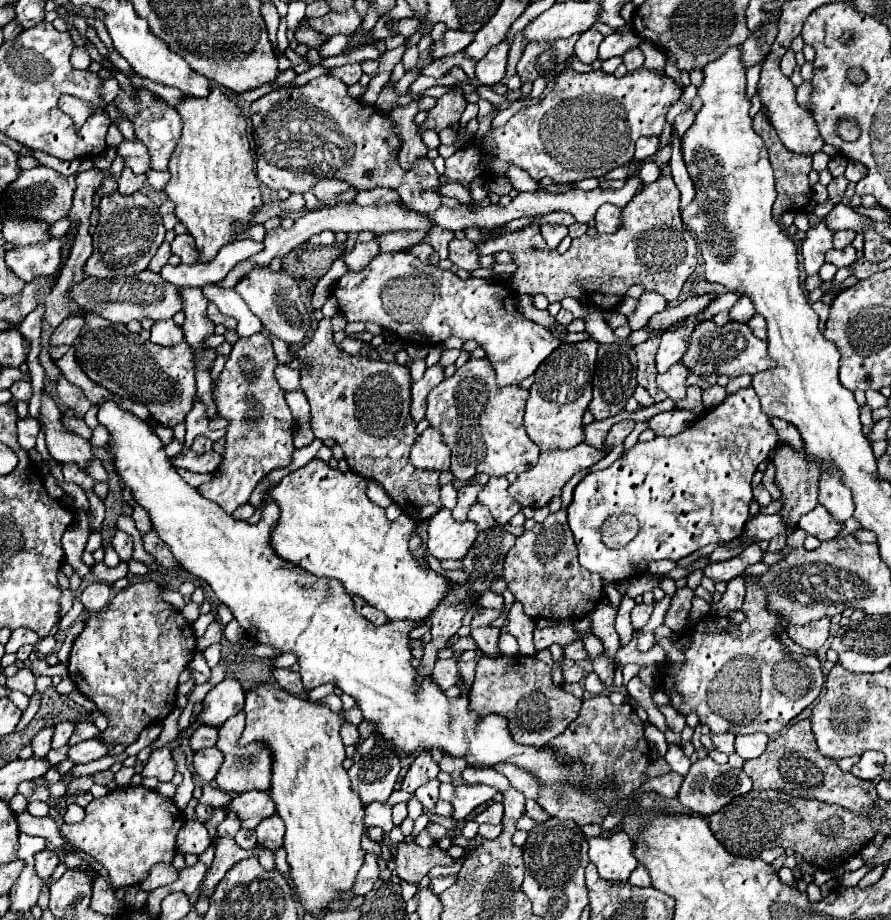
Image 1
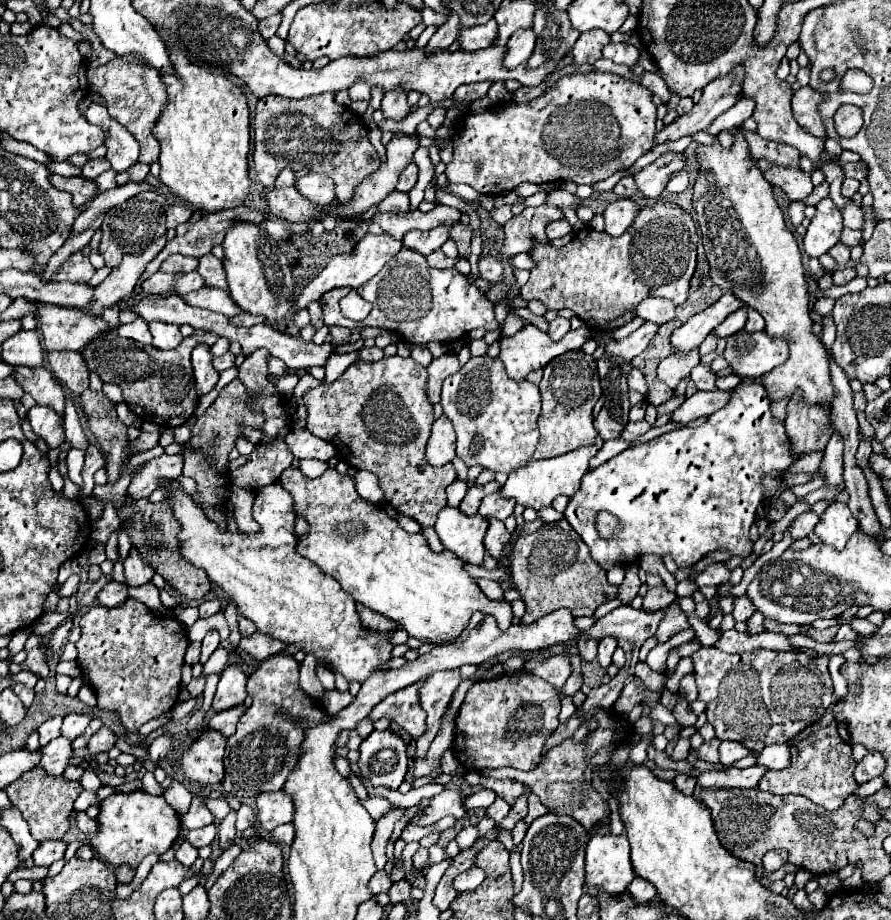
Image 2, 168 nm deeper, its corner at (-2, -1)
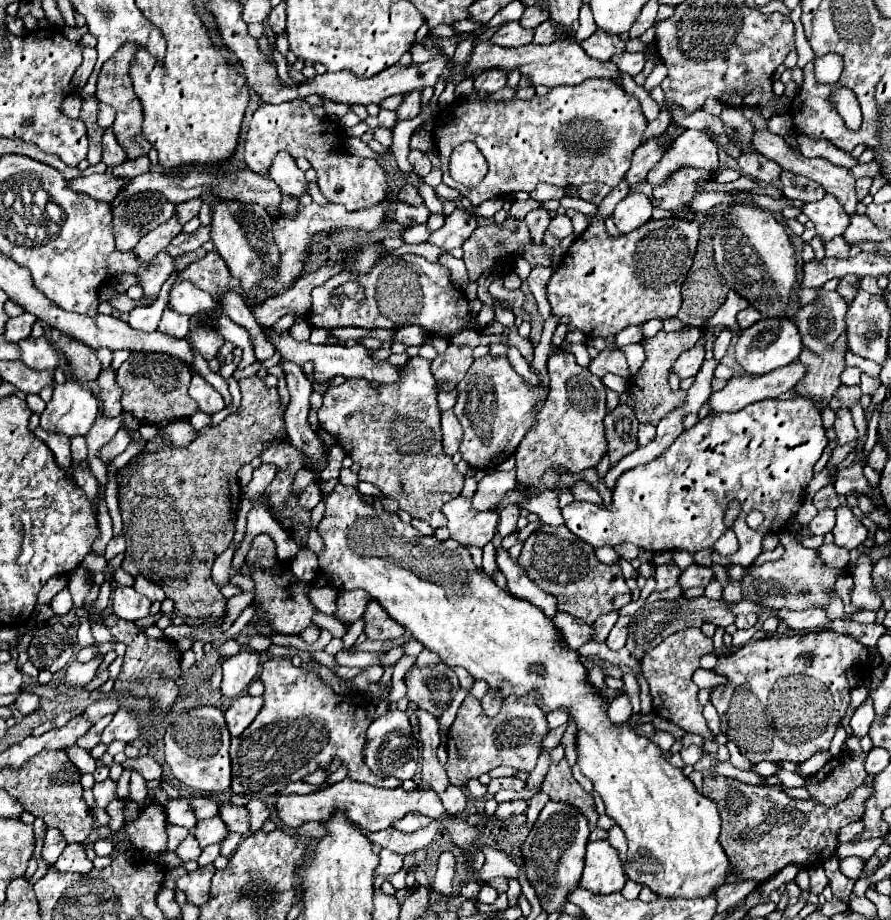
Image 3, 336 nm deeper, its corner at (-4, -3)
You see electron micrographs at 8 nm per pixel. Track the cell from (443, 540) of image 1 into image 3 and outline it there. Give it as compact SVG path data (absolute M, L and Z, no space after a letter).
M458 496L452 502L442 506L442 512L448 518L450 536L456 538L462 546L484 546L496 534L498 514L494 510L472 510L472 500Z

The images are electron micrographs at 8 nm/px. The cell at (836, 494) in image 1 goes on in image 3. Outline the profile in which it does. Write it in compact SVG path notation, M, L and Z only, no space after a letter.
M840 408L840 410L836 410L834 428L836 428L838 444L846 444L846 442L858 438L856 428L854 428L854 422L852 422L852 416L850 416L850 408Z

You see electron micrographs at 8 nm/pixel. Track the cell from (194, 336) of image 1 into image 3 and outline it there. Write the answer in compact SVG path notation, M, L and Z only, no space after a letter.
M198 374L192 376L192 384L190 384L190 396L194 398L194 402L198 404L198 412L206 412L206 414L216 414L224 408L224 400L222 396Z

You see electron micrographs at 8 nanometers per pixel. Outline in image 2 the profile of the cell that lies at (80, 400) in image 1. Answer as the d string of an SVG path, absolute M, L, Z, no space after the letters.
M50 352L48 360L54 376L72 396L80 396L84 390L88 390L88 368L80 352Z

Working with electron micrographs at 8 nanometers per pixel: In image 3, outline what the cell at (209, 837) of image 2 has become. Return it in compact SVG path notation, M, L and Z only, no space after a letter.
M220 816L208 818L208 820L198 820L196 824L196 840L200 844L200 848L206 848L210 844L220 844L226 836L228 836L228 826L220 820Z

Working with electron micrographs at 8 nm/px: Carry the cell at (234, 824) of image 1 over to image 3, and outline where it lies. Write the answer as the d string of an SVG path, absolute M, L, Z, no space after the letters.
M250 800L246 808L250 810L250 824L252 824L252 832L260 830L260 828L262 828L262 824L266 822L266 818L270 816L270 808L268 808L262 800Z

